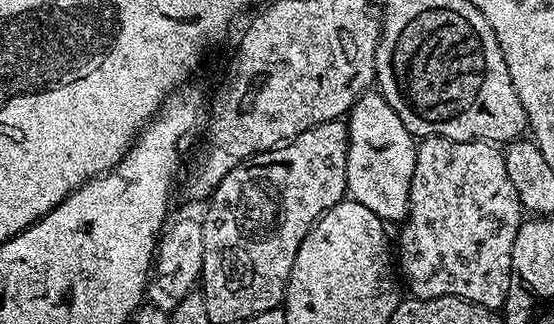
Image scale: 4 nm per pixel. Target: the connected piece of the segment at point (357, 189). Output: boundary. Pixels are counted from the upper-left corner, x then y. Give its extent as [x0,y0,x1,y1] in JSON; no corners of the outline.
[345,91,416,223]

